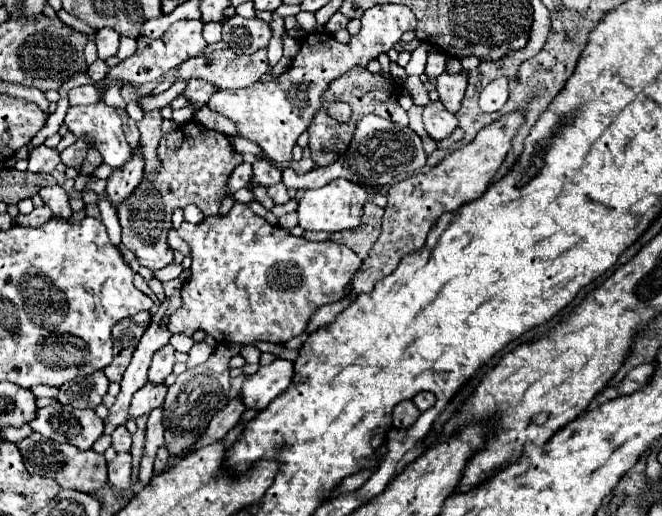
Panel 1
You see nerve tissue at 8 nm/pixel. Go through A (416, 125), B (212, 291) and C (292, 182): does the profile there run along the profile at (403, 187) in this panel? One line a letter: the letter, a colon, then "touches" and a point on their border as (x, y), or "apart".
A: apart
B: touches (356, 272)
C: touches (405, 176)

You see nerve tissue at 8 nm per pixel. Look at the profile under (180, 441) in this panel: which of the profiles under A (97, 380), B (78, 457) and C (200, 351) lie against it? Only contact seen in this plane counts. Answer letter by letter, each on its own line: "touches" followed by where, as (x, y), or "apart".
A: apart
B: apart
C: touches (198, 364)

